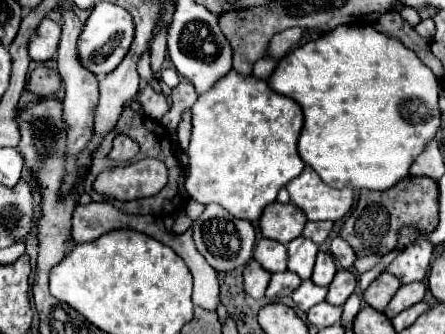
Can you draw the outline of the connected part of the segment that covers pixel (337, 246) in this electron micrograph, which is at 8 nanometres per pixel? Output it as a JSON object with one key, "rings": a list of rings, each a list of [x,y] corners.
{"rings":[[[341,236],[333,238],[333,242],[331,242],[331,252],[333,252],[333,256],[337,258],[337,262],[339,262],[341,268],[351,268],[351,266],[353,266],[353,262],[355,262],[353,248],[351,248]]]}

